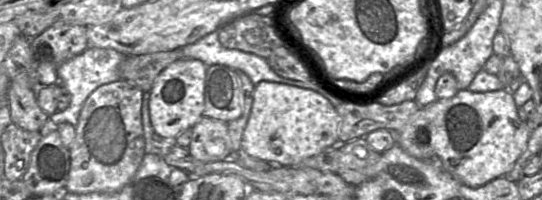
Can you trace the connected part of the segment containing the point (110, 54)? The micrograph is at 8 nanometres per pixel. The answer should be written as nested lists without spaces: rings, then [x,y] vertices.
[[[88,47],[83,53],[66,61],[58,70],[58,83],[71,97],[69,106],[52,114],[46,124],[47,129],[57,128],[62,123],[77,126],[82,107],[88,96],[102,85],[120,80],[120,64],[127,56],[110,48]]]

